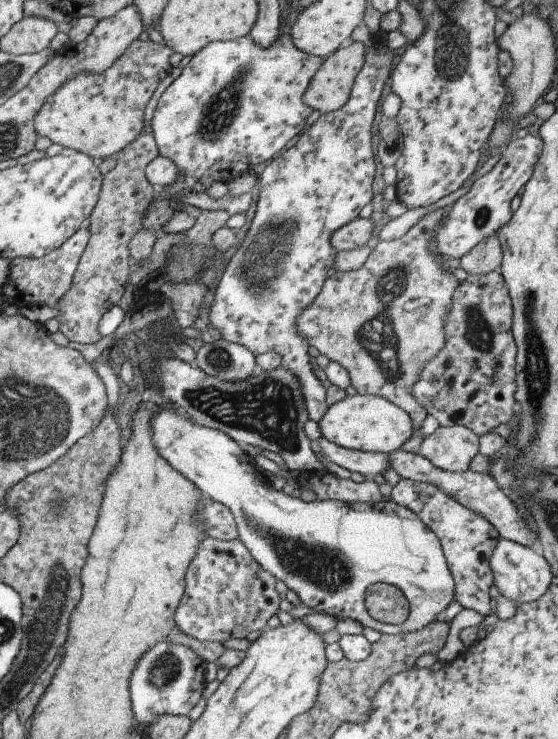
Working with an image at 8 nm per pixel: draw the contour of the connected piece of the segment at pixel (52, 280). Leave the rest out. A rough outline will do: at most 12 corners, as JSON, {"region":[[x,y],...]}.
{"region":[[79,229],[42,258],[16,258],[10,305],[54,308],[90,239]]}

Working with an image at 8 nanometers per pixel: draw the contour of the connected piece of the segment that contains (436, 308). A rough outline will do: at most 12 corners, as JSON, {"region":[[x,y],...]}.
{"region":[[446,215],[374,241],[294,320],[358,394],[428,414],[458,278],[428,251]]}

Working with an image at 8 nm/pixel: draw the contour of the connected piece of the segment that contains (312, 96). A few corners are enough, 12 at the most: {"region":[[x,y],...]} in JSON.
{"region":[[362,42],[325,58],[303,100],[328,113],[348,102],[366,61]]}

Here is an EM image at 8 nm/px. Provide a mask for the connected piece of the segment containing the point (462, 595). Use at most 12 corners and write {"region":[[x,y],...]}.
{"region":[[402,479],[390,500],[440,540],[464,609],[488,616],[501,537],[432,484]]}

